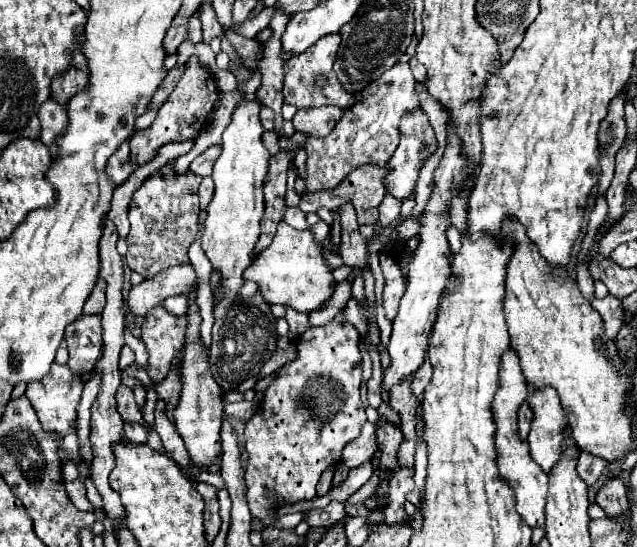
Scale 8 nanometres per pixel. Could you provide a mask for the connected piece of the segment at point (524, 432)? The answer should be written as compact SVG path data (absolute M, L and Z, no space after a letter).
M524 401L524 403L522 403L522 407L520 407L520 411L518 411L518 429L520 429L520 437L522 437L522 439L526 439L526 437L528 437L532 417L534 417L534 413L532 413L532 409L530 409L528 401Z

